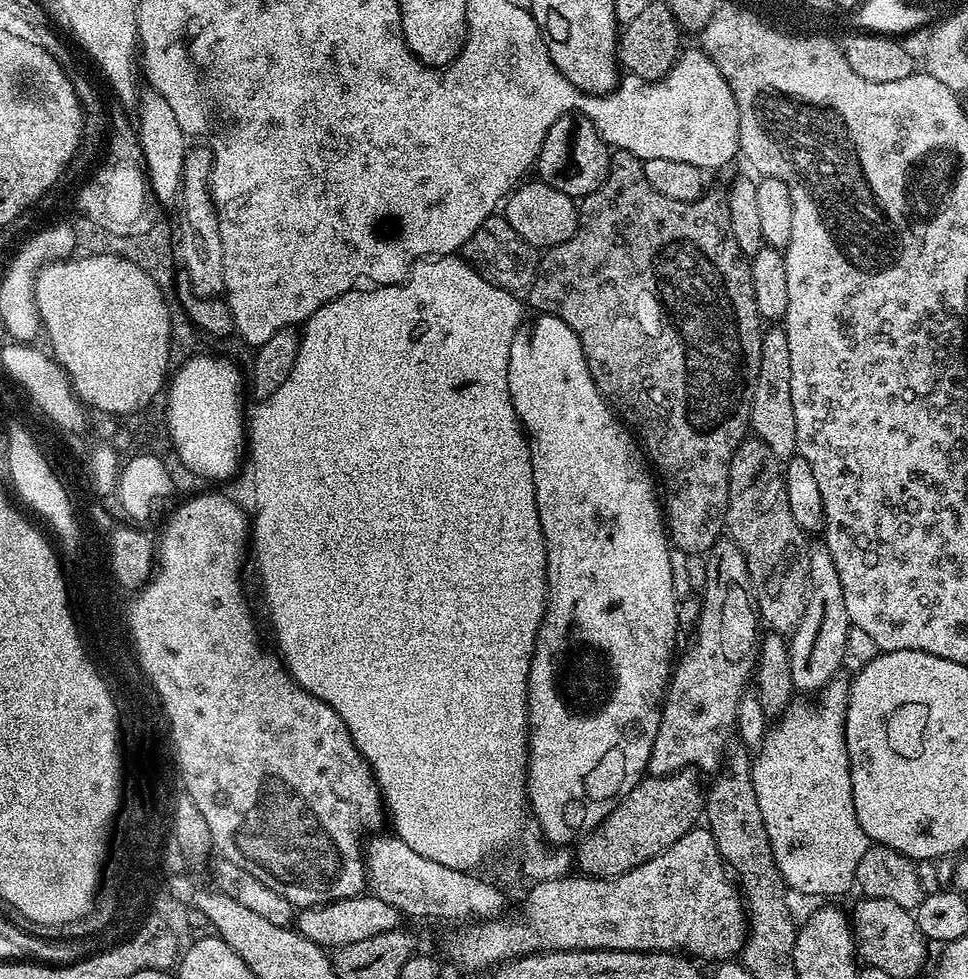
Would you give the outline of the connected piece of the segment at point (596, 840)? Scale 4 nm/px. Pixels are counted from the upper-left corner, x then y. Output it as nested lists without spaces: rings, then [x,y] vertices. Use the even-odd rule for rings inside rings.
[[[685,770],[671,776],[649,775],[641,779],[630,794],[616,803],[612,813],[598,827],[585,832],[575,845],[579,871],[597,878],[621,876],[678,842],[680,836],[697,827],[696,819],[701,819],[704,811],[705,793],[699,778],[695,771]]]

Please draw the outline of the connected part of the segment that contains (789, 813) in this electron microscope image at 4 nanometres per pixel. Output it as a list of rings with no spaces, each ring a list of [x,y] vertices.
[[[837,678],[830,681],[819,693],[817,704],[811,704],[811,699],[800,698],[788,705],[780,713],[778,719],[769,727],[764,734],[764,745],[755,753],[751,761],[752,782],[754,794],[757,795],[758,807],[762,812],[762,821],[766,826],[766,832],[769,834],[770,846],[773,848],[774,862],[781,872],[781,878],[785,884],[794,893],[801,892],[804,896],[824,896],[820,898],[836,898],[843,892],[853,891],[856,883],[856,871],[858,862],[862,862],[862,854],[870,846],[868,835],[862,830],[858,822],[858,814],[854,810],[854,794],[852,793],[852,783],[850,782],[850,766],[848,765],[848,751],[846,750],[846,738],[844,737],[844,719],[848,709],[848,686],[849,681],[843,678]]]

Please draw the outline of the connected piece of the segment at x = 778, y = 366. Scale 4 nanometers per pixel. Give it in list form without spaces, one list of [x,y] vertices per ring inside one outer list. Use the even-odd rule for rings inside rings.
[[[772,326],[762,335],[762,358],[752,399],[751,431],[775,456],[791,458],[797,455],[794,402],[790,402],[790,342],[783,327]]]

